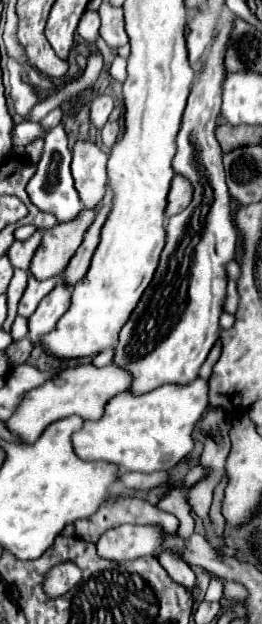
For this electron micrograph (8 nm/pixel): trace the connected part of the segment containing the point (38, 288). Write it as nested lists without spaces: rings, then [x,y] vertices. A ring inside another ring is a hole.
[[[34,276],[28,278],[28,286],[26,286],[26,292],[20,300],[20,306],[18,306],[18,314],[20,316],[32,316],[32,312],[38,308],[40,300],[56,286],[56,278],[50,278],[50,280],[38,280]]]

